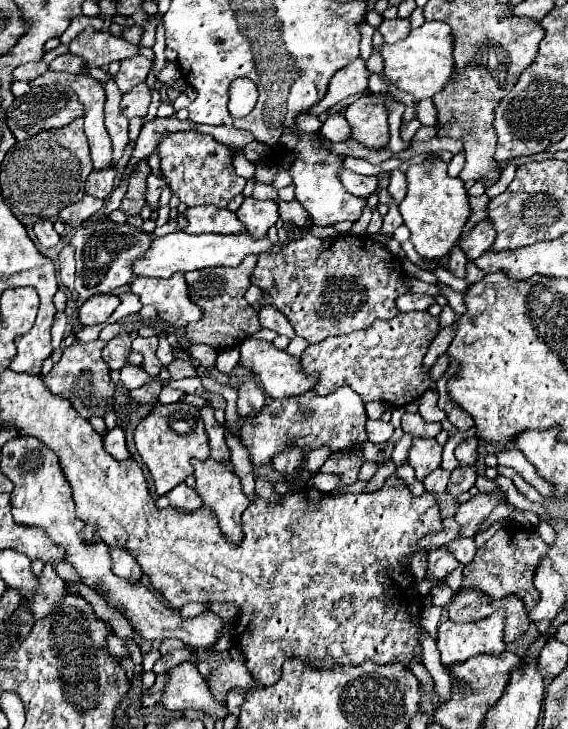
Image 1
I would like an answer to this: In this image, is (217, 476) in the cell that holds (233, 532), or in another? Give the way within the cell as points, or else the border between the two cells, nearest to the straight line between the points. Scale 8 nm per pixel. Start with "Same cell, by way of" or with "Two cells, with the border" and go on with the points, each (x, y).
Same cell, by way of (228, 523)

